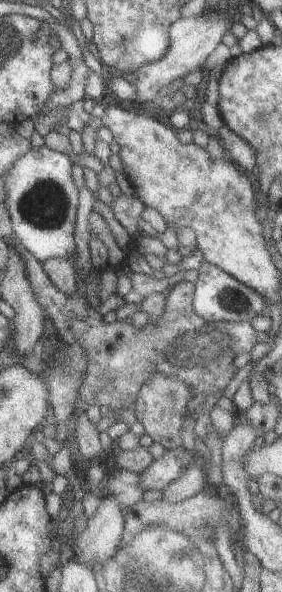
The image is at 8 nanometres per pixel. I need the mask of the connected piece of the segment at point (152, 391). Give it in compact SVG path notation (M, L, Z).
M151 371L140 384L135 395L133 414L142 426L144 434L149 436L152 442L158 442L164 448L179 449L182 446L180 441L180 426L184 418L184 413L190 409L189 402L192 397L191 389L177 379Z

